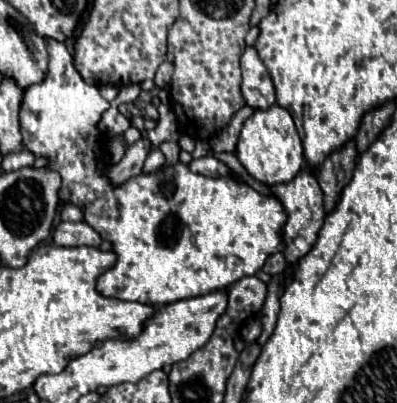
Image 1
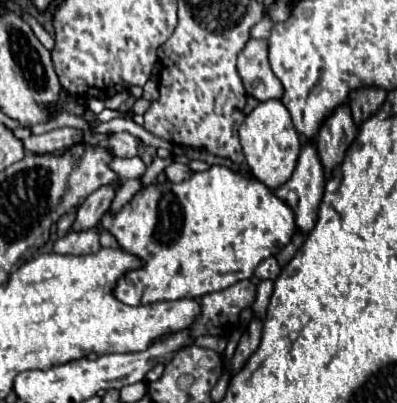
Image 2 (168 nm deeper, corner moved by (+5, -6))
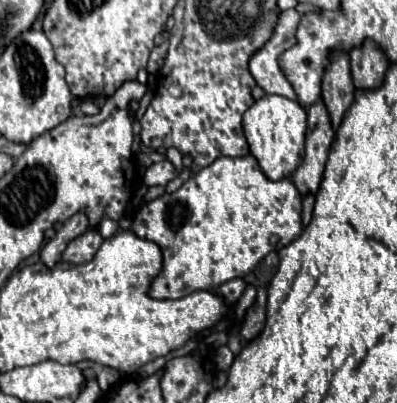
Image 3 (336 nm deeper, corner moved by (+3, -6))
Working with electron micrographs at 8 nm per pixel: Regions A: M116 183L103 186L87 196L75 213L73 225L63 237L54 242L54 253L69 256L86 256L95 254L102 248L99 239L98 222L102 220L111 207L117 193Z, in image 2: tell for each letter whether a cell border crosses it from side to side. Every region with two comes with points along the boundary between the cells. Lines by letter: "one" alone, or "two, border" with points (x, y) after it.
A: two, border (97, 228), (83, 229), (70, 231)

